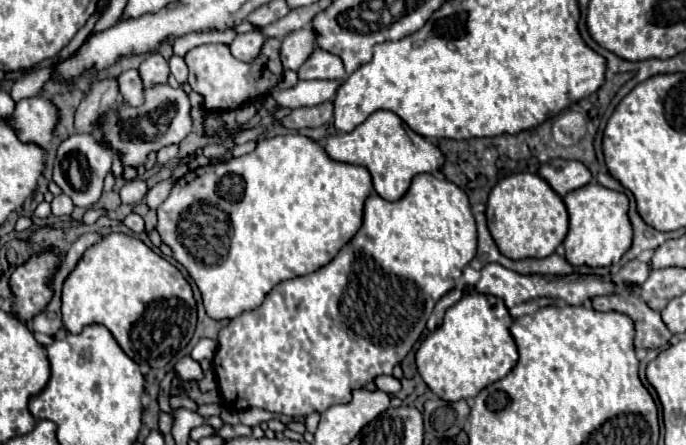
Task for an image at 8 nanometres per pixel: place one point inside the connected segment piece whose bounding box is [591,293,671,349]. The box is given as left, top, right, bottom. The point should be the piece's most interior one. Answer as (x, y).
(650, 332)

